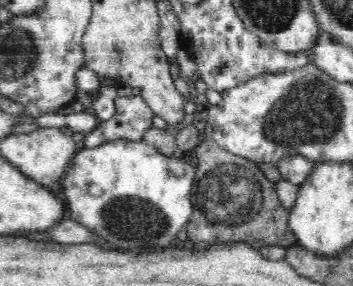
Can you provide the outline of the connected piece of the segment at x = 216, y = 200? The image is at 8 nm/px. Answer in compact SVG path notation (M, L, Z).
M206 137L196 146L195 155L194 212L186 232L199 250L224 243L247 243L255 250L269 245L288 249L297 244L288 227L290 212L281 205L276 182L271 184L255 161L226 151Z

